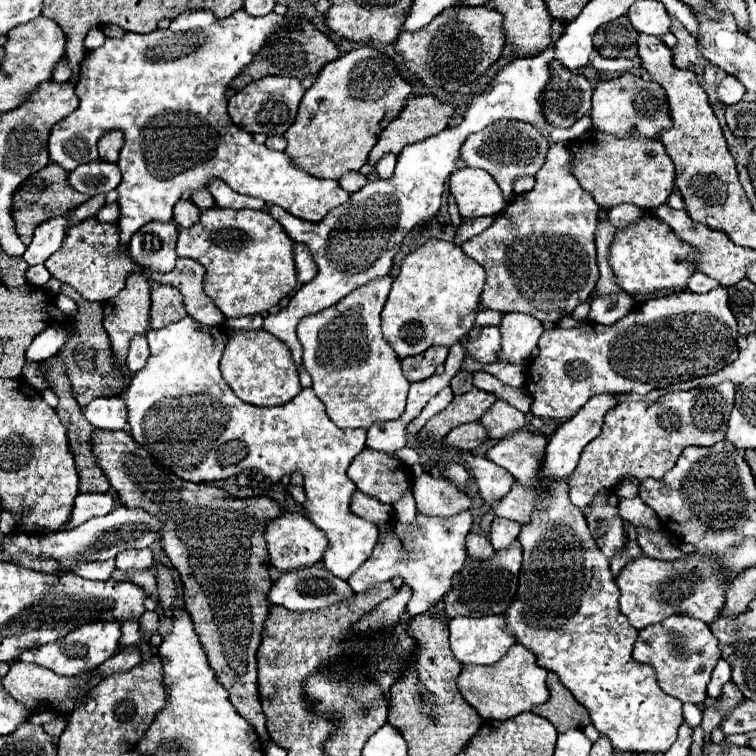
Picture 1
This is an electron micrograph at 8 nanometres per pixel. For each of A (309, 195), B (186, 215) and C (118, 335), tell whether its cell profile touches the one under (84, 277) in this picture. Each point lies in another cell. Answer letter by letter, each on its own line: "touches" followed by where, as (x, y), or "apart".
A: touches (119, 235)
B: apart
C: touches (124, 285)

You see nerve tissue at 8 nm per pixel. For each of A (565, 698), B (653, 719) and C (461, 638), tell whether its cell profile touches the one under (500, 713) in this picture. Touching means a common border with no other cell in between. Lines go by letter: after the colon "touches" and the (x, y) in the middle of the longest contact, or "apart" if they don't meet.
A: touches (547, 689)
B: touches (534, 654)
C: touches (492, 663)

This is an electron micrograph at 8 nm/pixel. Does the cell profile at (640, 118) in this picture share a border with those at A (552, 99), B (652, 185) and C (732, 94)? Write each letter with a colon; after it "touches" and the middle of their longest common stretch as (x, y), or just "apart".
A: touches (590, 101)
B: touches (625, 136)
C: apart

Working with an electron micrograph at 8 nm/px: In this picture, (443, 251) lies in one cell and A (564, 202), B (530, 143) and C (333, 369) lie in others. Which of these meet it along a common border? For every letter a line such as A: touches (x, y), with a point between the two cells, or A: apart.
A: touches (479, 265)
B: apart
C: touches (380, 324)

